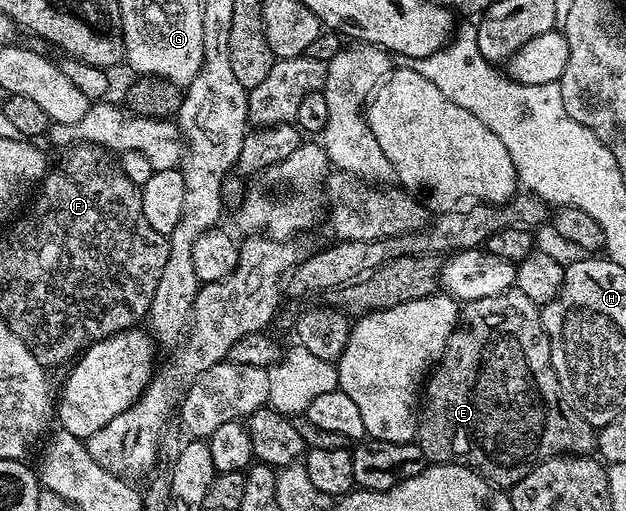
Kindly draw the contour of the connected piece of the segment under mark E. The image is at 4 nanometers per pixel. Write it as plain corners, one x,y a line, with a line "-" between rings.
516,287
504,291
500,295
488,295
488,299
476,299
467,301
461,306
458,326
454,329
454,334
448,339
446,349
442,352
442,360
435,364
428,380
424,385
424,404
420,409
418,419
418,435
416,444
424,451
427,462
435,465
464,465
475,473
482,474
487,481
498,487
509,487
515,485
524,475
528,475
534,470
534,466
539,465
538,453
542,453
542,460
547,461
549,457
557,457
563,454
566,445
572,443
565,431
566,422
562,421
561,413
557,409
557,396
561,392
558,383
558,376
552,367
552,351
550,350
550,340
542,326
542,314
540,306
532,303
528,295
524,295

